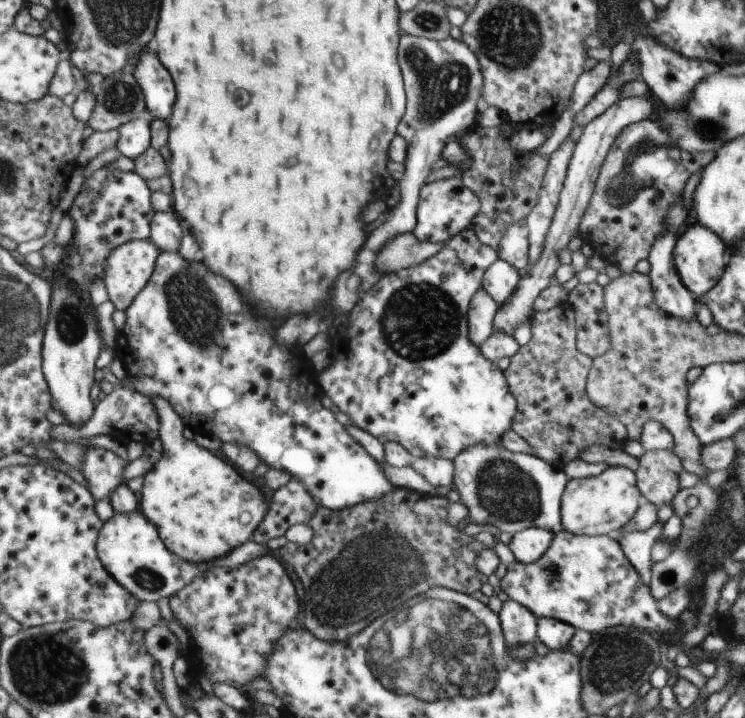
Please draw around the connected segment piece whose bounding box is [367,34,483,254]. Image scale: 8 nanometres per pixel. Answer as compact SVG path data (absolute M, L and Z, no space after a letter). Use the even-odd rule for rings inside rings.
M408 36L400 38L400 68L404 68L404 84L408 84L408 116L400 124L400 136L408 143L402 179L396 182L400 202L389 209L388 219L372 232L367 249L378 254L387 242L402 234L412 233L417 224L419 193L425 186L432 165L442 155L446 144L457 135L476 125L478 100L483 91L483 74L478 58L463 41L446 38L432 41Z

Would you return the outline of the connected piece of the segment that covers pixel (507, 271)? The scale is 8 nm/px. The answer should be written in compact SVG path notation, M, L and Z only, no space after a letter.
M497 259L483 276L483 287L498 305L503 305L519 286L522 274L508 262Z

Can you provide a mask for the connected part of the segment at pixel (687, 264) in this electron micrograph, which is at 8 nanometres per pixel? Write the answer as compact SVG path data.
M692 221L677 238L673 251L673 264L682 285L698 299L717 286L727 269L728 255L728 246L718 234Z

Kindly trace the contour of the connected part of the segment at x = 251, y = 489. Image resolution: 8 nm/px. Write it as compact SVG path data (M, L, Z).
M154 396L156 408L160 411L163 428L160 438L163 442L163 456L156 465L145 474L142 488L141 508L144 514L159 525L160 534L167 541L168 548L182 560L204 564L228 558L237 548L243 547L256 526L264 518L268 504L264 502L260 490L250 484L232 464L226 462L226 457L200 446L196 439L190 440L185 434L186 426L183 416L180 416L174 404L168 398Z

